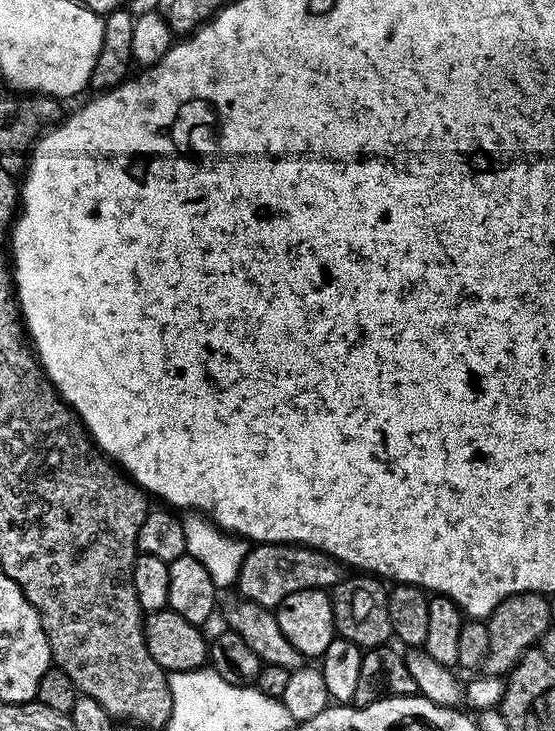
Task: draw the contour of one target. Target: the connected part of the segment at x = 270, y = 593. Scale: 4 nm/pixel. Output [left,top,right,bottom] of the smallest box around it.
[235,543,321,610]

